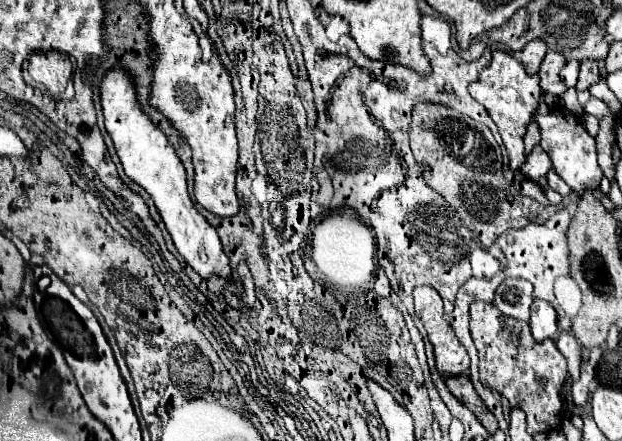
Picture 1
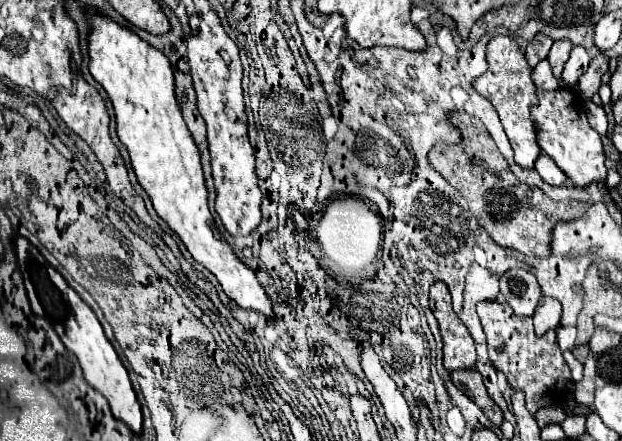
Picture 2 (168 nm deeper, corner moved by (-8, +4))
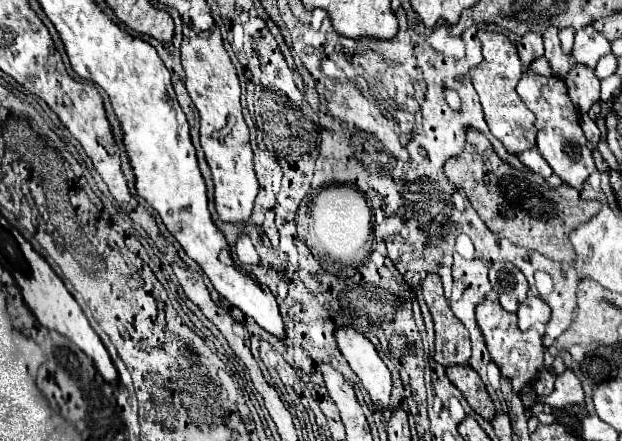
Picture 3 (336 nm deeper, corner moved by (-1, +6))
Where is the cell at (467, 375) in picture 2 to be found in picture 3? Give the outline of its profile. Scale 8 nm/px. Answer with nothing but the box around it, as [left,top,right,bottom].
[446,365,496,421]

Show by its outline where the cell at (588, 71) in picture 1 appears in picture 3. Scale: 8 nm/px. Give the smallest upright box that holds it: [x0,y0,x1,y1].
[564,65,600,113]

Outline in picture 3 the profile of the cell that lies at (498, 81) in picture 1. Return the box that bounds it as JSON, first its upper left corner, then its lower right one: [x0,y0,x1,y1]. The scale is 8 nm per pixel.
[470,31,536,153]

